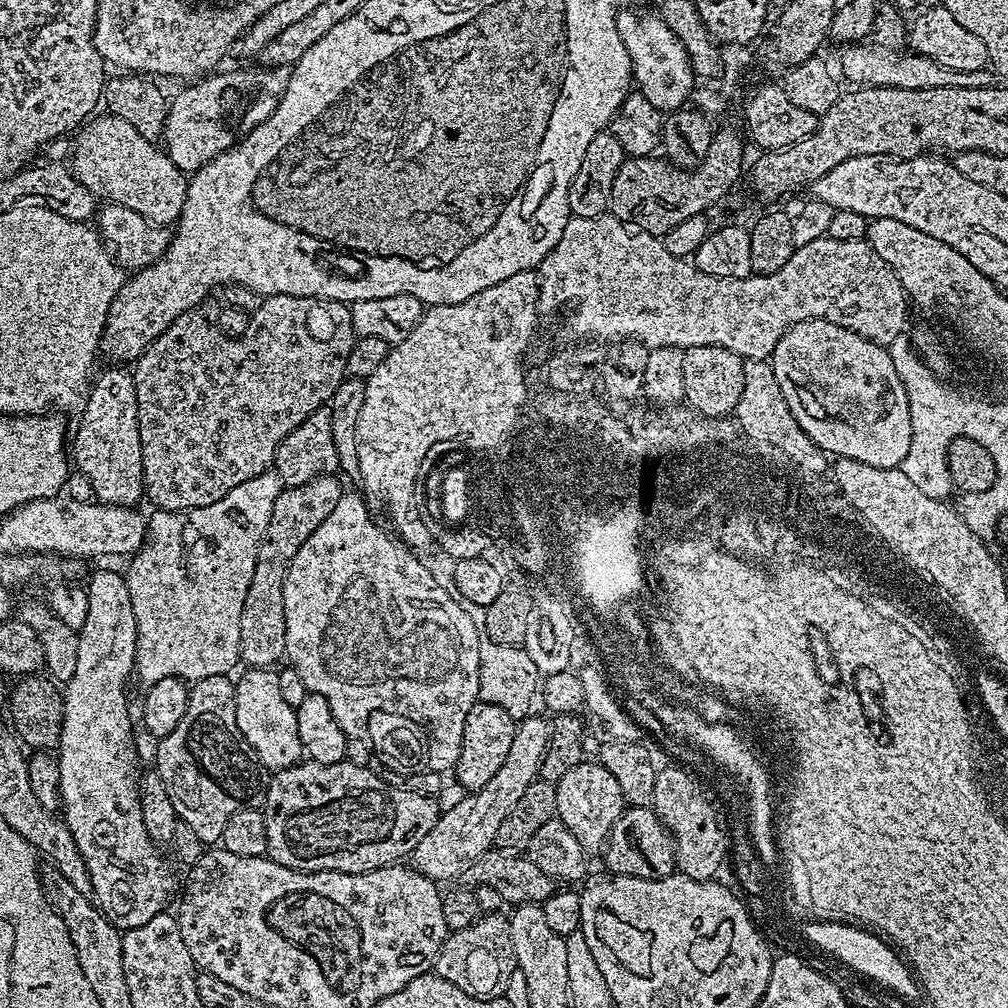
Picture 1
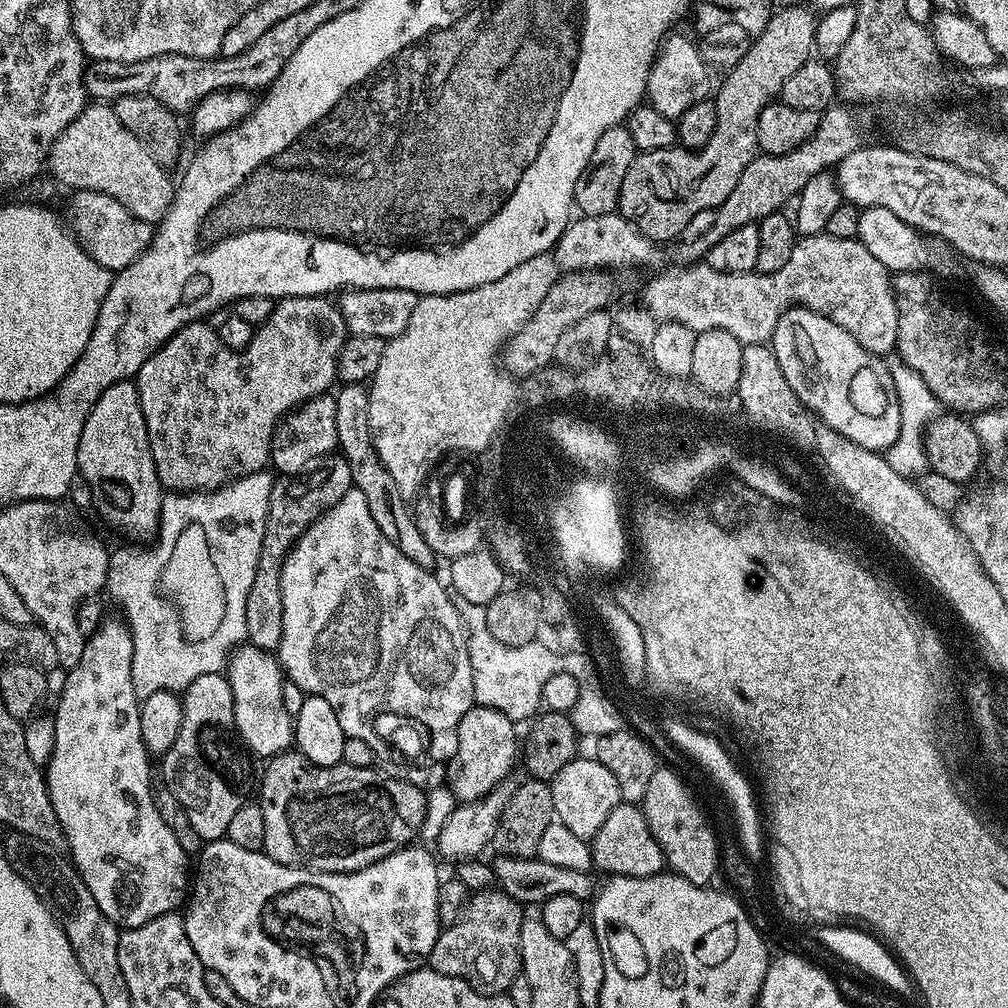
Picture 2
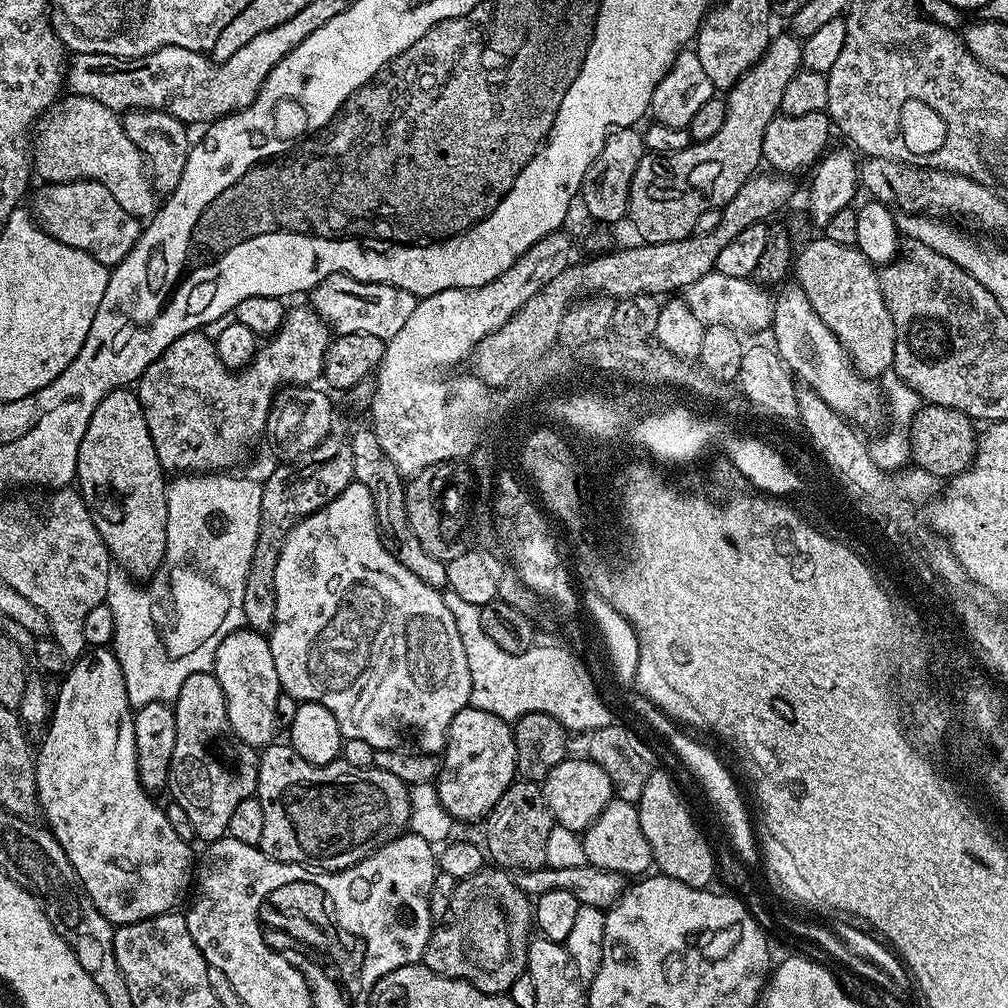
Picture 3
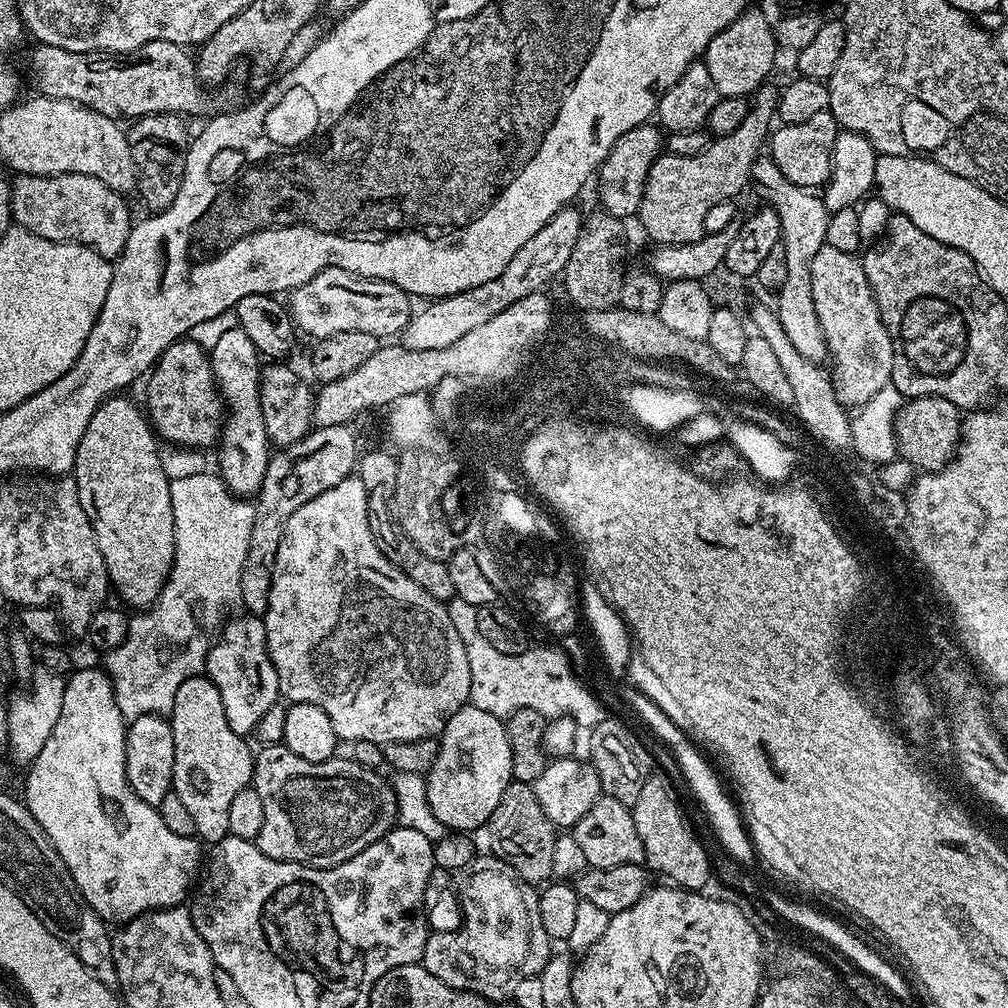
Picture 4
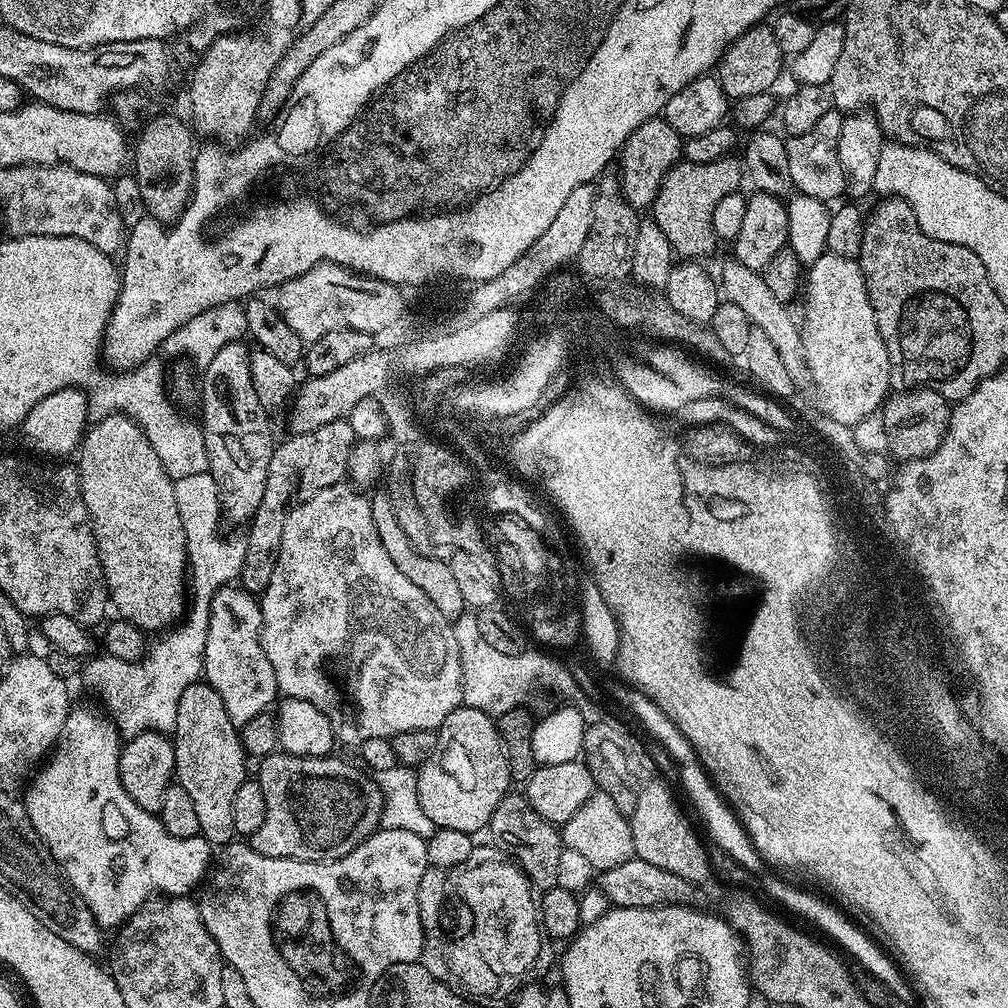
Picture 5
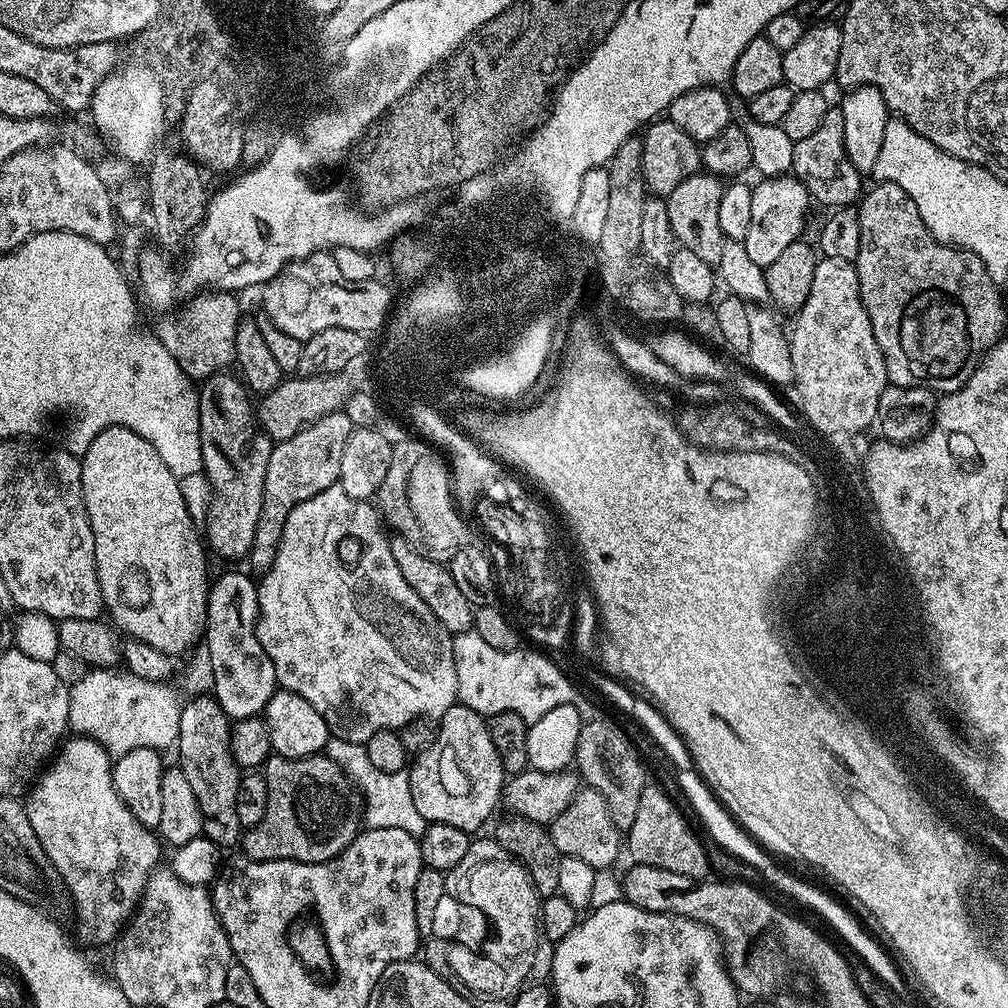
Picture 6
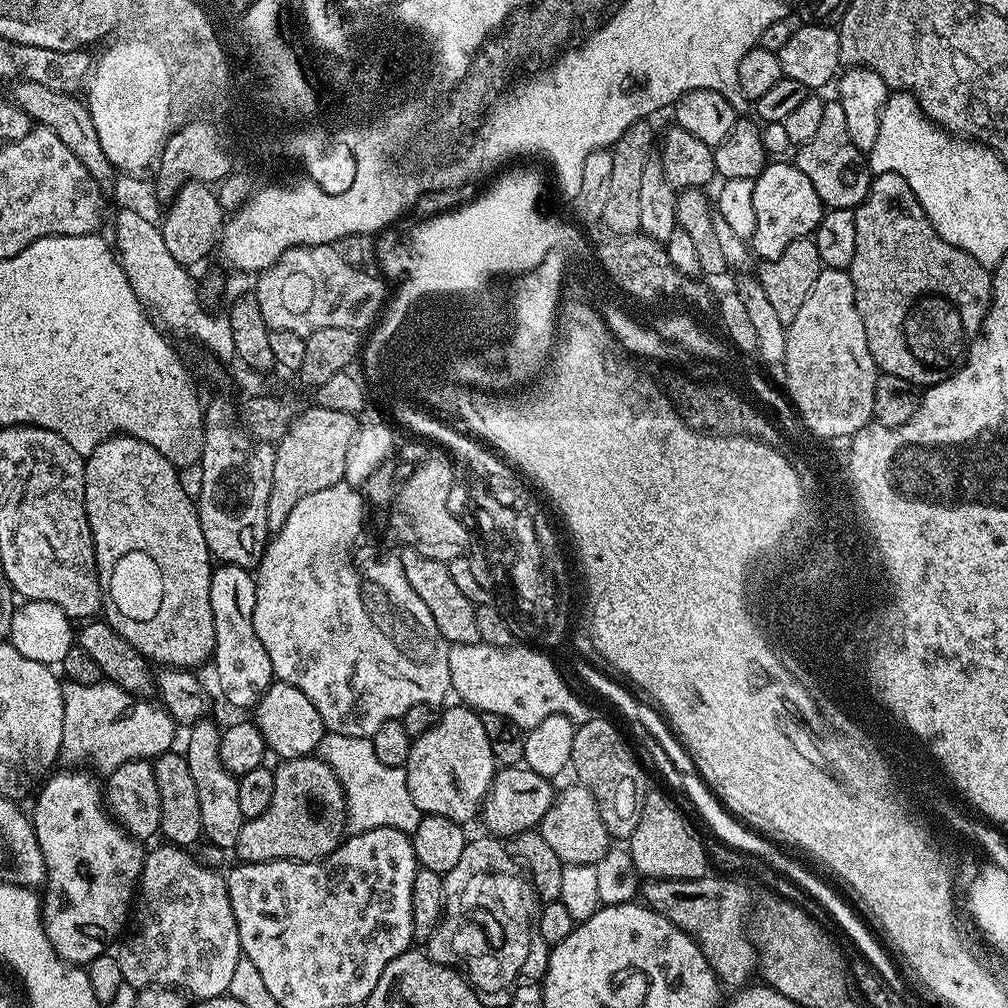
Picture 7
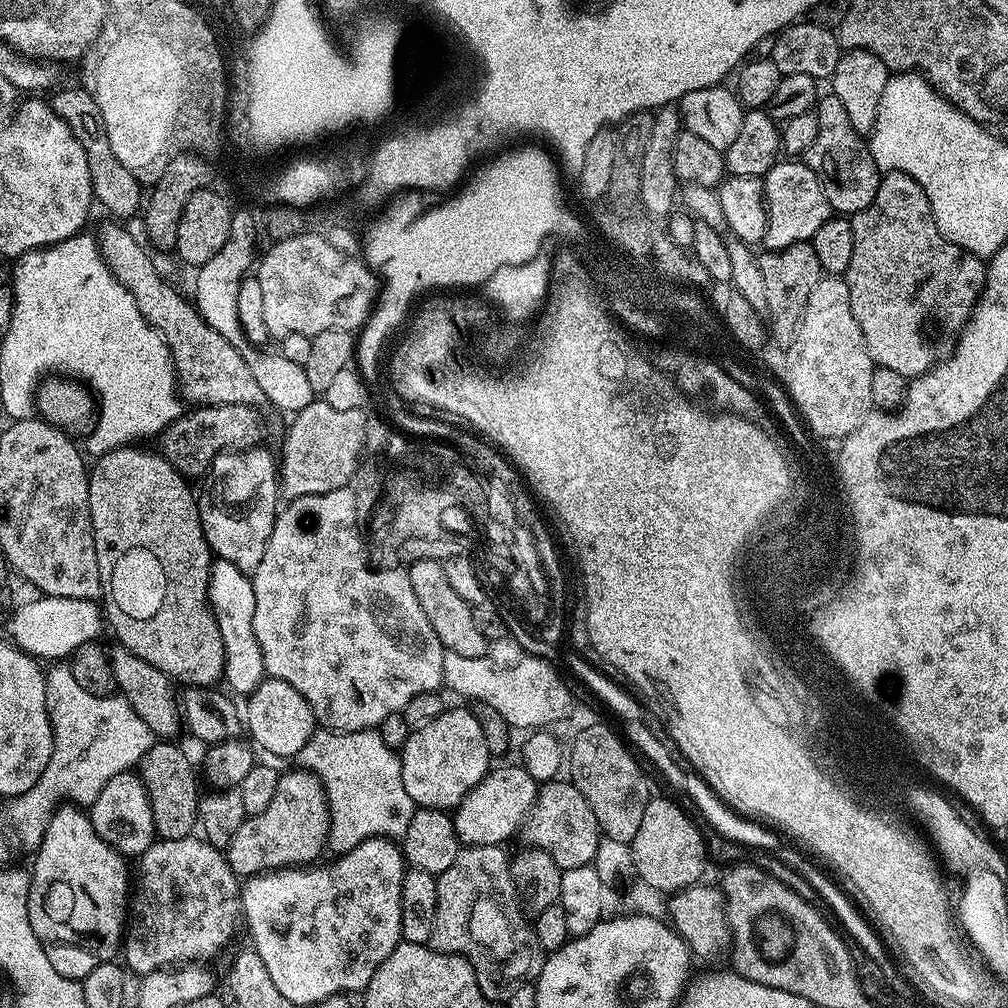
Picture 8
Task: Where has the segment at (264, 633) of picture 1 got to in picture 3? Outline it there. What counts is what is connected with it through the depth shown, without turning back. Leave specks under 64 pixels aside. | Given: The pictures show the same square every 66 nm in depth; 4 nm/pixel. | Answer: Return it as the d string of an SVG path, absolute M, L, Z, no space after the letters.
M329 438L323 440L310 454L291 466L276 468L263 481L262 518L258 530L258 542L254 542L254 558L250 558L250 574L246 574L246 595L242 597L244 623L256 632L265 634L274 626L274 570L278 566L278 554L282 554L288 531L302 518L317 512L329 504L346 486L354 483L354 462L349 441Z

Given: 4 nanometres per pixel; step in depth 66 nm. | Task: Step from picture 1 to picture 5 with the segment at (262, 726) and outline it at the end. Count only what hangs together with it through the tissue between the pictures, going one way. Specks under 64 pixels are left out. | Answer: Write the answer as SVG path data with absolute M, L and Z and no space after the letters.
M229 586L214 594L208 611L202 676L211 688L218 690L226 714L230 714L237 726L246 725L256 715L269 711L278 696L274 666L270 666L270 658L262 650L261 630L262 610L259 599L252 593L239 586Z

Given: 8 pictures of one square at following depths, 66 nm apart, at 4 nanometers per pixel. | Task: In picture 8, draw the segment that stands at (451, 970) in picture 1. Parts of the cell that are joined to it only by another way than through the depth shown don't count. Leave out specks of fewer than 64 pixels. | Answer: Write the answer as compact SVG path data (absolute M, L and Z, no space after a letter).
M500 846L461 847L454 866L436 876L438 910L431 947L466 957L485 990L511 990L517 984L535 981L546 959L535 927L524 917L525 909L512 881L510 856L504 851Z

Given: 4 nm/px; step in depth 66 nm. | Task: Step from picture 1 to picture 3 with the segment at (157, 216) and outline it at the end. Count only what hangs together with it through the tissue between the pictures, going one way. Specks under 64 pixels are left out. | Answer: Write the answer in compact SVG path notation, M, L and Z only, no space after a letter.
M75 94L69 97L68 101L65 99L55 110L49 111L35 129L35 175L49 184L93 180L106 186L106 190L114 194L118 206L122 206L122 210L131 216L155 216L158 211L158 193L152 187L146 157L138 150L138 146L134 146L134 142L130 142L121 117L102 106L102 102L94 102L94 98Z

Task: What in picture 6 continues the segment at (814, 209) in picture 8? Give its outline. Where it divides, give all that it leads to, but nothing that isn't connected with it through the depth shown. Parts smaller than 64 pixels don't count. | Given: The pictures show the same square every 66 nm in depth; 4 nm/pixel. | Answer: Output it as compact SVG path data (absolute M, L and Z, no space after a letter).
M791 174L769 176L761 179L753 187L750 198L750 226L746 229L746 254L754 261L754 266L766 269L782 255L782 250L790 242L801 239L804 234L804 219L808 216L810 197L806 186Z

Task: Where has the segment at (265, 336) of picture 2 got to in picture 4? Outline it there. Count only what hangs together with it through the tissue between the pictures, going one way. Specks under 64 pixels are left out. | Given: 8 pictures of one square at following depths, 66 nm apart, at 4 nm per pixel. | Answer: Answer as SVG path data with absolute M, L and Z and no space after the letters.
M189 338L175 340L156 361L147 380L146 415L161 441L197 450L208 450L219 441L226 415L224 401L216 389L209 353L202 345Z

